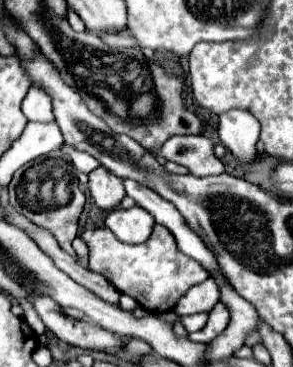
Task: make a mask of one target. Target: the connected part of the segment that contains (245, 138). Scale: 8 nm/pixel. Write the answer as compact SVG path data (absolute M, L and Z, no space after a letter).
M231 109L219 115L219 137L239 161L259 161L259 153L255 147L259 141L259 121L251 113Z

